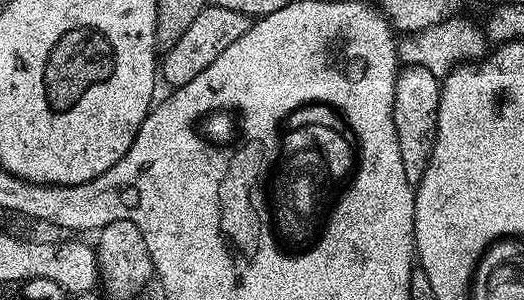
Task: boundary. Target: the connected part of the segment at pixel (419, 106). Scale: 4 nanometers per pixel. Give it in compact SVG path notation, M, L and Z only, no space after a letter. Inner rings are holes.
M406 65L398 70L395 101L393 102L393 124L395 125L395 133L399 137L399 153L403 156L403 173L407 173L407 181L414 185L420 183L433 152L437 136L437 106L440 96L441 83L438 76L433 75L430 70Z

